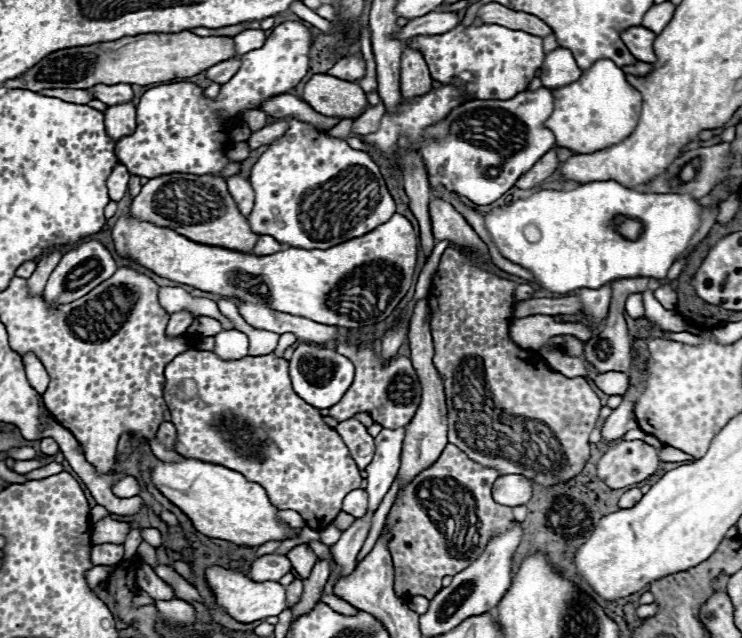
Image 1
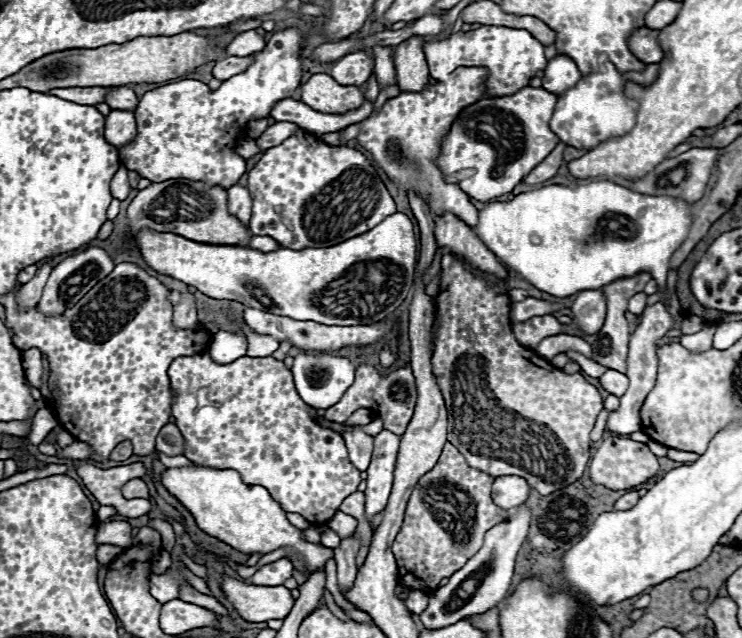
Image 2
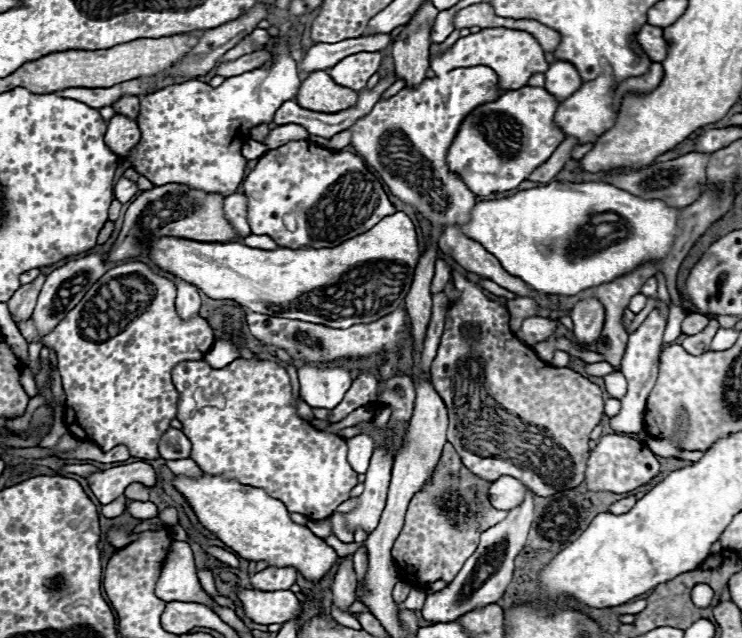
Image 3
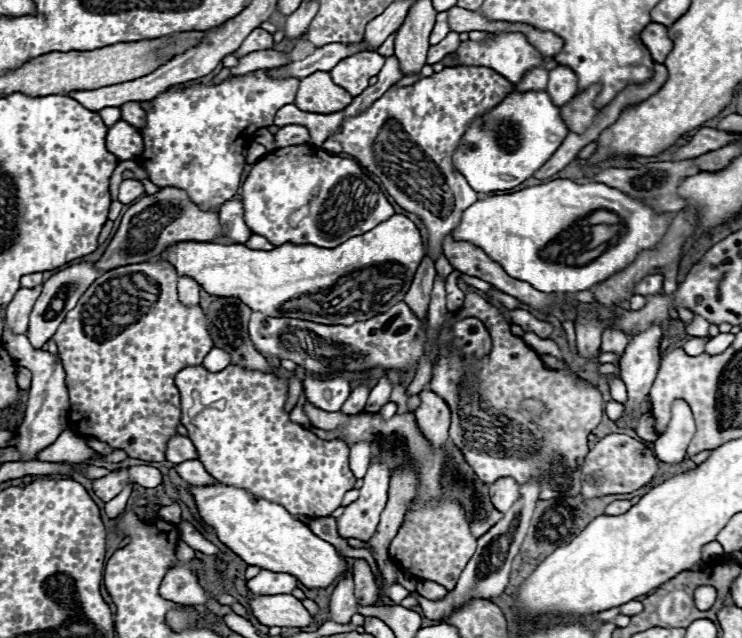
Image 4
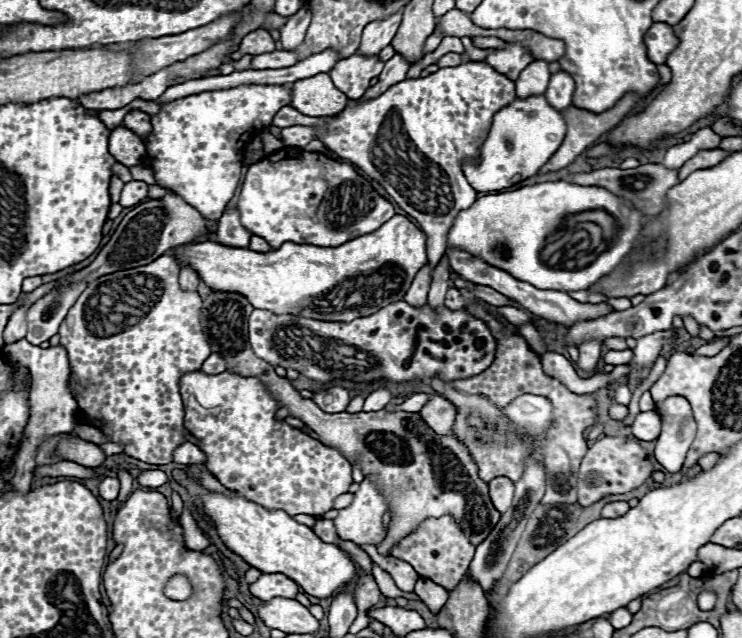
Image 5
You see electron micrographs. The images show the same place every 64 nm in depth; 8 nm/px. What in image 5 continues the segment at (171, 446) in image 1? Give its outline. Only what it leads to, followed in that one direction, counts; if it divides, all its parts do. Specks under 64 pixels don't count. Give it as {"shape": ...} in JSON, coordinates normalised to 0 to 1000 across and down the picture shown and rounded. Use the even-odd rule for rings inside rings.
{"shape":[[[248,693],[248,696],[243,696],[237,702],[235,724],[240,724],[240,727],[275,727],[278,712],[267,699],[261,699],[256,693]]]}

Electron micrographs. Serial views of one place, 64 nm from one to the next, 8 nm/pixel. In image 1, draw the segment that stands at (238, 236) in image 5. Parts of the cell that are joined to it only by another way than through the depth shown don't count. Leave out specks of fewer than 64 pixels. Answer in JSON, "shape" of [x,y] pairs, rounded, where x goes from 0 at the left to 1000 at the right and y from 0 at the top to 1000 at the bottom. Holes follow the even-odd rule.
{"shape":[[[318,273],[307,282],[307,298],[310,298],[323,335],[334,342],[340,332],[340,323],[342,323],[342,298],[340,298],[337,285],[326,273]]]}

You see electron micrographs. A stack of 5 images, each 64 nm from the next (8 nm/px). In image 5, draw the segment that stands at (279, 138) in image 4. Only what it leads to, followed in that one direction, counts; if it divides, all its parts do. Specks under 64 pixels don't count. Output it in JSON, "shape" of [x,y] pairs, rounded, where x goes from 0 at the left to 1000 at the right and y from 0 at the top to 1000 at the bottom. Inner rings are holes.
{"shape":[[[625,97],[571,122],[536,129],[501,157],[469,157],[466,169],[431,201],[383,201],[380,223],[391,232],[410,232],[429,216],[456,248],[507,282],[542,329],[563,345],[577,370],[577,411],[588,420],[601,395],[601,367],[615,335],[633,326],[644,304],[628,285],[623,260],[631,251],[644,254],[666,179],[693,157],[687,122],[655,97]],[[544,197],[561,235],[544,235]]]}

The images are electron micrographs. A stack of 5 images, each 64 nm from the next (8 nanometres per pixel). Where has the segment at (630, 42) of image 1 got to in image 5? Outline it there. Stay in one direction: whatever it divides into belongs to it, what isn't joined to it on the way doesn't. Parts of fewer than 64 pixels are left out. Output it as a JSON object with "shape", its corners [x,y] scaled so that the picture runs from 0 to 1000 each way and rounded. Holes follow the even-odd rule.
{"shape":[[[881,34],[879,44],[868,56],[871,75],[873,75],[873,91],[881,100],[898,100],[900,85],[906,85],[914,72],[914,56],[908,53],[903,38],[895,34]]]}

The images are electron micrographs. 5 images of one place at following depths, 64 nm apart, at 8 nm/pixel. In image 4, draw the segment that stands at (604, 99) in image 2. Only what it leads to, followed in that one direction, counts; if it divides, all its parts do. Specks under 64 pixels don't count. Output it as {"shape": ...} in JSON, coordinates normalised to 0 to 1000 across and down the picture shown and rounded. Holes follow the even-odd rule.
{"shape":[[[795,135],[790,144],[774,150],[765,163],[755,169],[755,182],[768,204],[787,207],[798,194],[798,188],[811,176],[798,166],[806,144],[809,144],[809,135]]]}

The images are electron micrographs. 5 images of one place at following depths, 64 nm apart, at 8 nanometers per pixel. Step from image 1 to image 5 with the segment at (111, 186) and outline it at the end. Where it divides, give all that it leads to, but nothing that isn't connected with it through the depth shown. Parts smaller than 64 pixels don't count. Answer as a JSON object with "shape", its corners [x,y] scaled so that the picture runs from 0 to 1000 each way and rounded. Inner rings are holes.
{"shape":[[[175,282],[173,288],[167,288],[164,307],[162,307],[162,320],[167,326],[178,326],[178,323],[189,320],[197,310],[199,310],[199,288],[189,285],[189,282]]]}

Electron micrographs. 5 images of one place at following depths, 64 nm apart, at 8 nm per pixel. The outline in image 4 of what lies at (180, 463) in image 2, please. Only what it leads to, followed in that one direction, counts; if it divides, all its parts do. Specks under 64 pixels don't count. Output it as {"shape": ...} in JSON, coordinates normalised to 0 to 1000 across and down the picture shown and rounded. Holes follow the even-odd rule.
{"shape":[[[253,721],[253,724],[245,724],[245,727],[237,727],[235,730],[237,740],[253,752],[256,759],[286,759],[286,746],[275,737],[275,730],[267,724],[267,721]]]}

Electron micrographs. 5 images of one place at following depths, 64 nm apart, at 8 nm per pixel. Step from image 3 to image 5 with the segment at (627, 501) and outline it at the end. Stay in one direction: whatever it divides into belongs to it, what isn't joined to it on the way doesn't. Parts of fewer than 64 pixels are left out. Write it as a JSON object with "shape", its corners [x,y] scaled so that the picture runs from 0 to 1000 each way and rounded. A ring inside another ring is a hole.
{"shape":[[[822,787],[811,796],[811,812],[830,812],[838,809],[841,803],[846,803],[846,787]]]}

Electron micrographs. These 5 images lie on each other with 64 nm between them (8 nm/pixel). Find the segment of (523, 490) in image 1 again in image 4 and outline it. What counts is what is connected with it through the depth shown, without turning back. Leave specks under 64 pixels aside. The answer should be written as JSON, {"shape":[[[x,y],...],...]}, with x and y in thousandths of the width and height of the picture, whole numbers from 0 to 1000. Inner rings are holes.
{"shape":[[[671,749],[660,759],[660,781],[674,803],[682,803],[698,781],[698,755],[690,749]]]}

